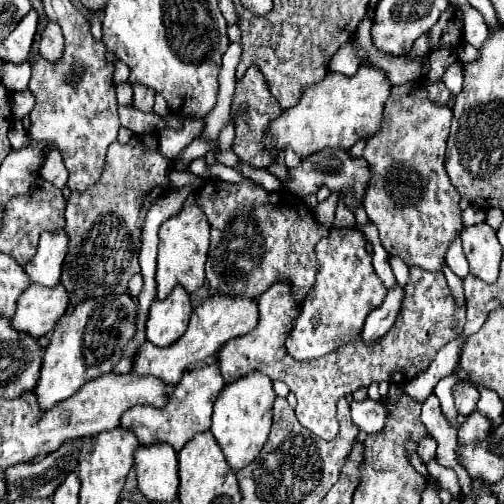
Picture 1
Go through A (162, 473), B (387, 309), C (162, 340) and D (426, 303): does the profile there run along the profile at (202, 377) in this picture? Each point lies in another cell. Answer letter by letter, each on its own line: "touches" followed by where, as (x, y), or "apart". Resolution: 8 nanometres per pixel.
A: touches (160, 441)
B: apart
C: apart
D: touches (220, 372)

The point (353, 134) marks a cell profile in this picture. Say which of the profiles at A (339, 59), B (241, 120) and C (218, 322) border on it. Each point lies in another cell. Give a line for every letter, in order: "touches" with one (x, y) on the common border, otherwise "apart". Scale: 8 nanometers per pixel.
A: touches (343, 73)
B: touches (266, 133)
C: apart

